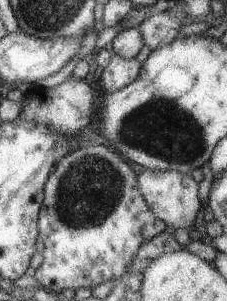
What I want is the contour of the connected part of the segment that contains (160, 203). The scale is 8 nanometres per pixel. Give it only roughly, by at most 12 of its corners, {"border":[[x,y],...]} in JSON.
{"border":[[145,168],[137,189],[175,230],[194,227],[201,201],[193,177]]}

